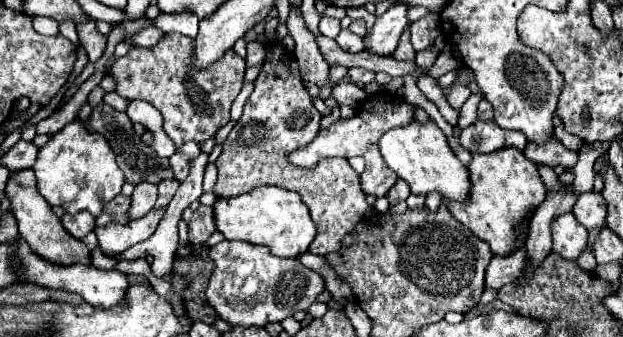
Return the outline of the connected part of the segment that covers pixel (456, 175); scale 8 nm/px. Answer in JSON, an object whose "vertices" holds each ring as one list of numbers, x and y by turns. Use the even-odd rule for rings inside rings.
{"vertices":[[433,119,427,123,413,121,405,127,397,127,387,131,379,139,379,149,387,165,409,183,411,193,415,195,427,195,431,191,439,191,443,195,443,203,449,199,463,201,469,197,469,171,467,167,455,157,455,153,449,149,445,133,437,127]]}

